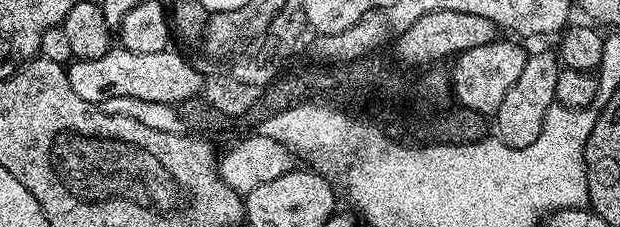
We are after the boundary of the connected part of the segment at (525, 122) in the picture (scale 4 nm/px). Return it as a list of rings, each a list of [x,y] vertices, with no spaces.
[[[531,52],[524,63],[524,71],[516,78],[516,83],[504,95],[504,103],[500,103],[496,120],[498,120],[497,140],[503,141],[513,149],[532,147],[536,139],[540,139],[544,127],[544,115],[556,104],[556,79],[560,62],[553,52],[533,53]]]

